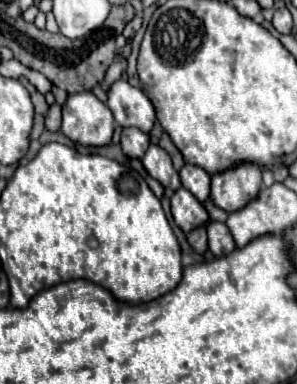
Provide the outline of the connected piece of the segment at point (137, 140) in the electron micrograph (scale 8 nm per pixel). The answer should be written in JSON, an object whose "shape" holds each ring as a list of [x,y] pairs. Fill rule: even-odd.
{"shape":[[[124,128],[122,136],[120,136],[120,146],[126,156],[142,158],[146,148],[150,146],[150,140],[148,140],[148,134],[144,134],[138,128]]]}

